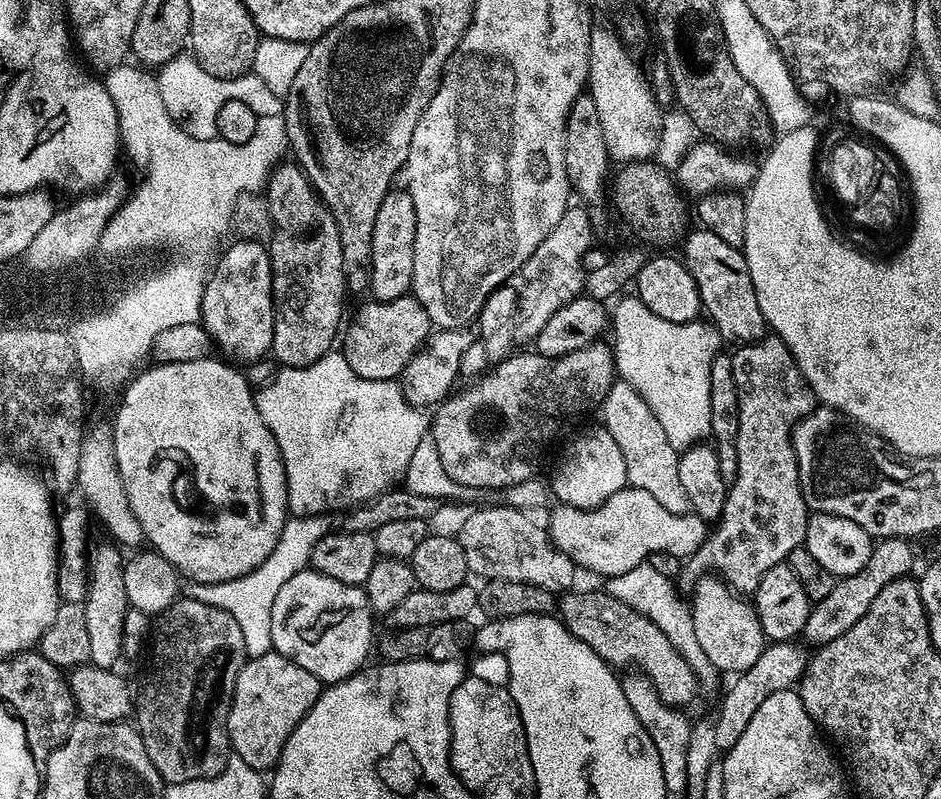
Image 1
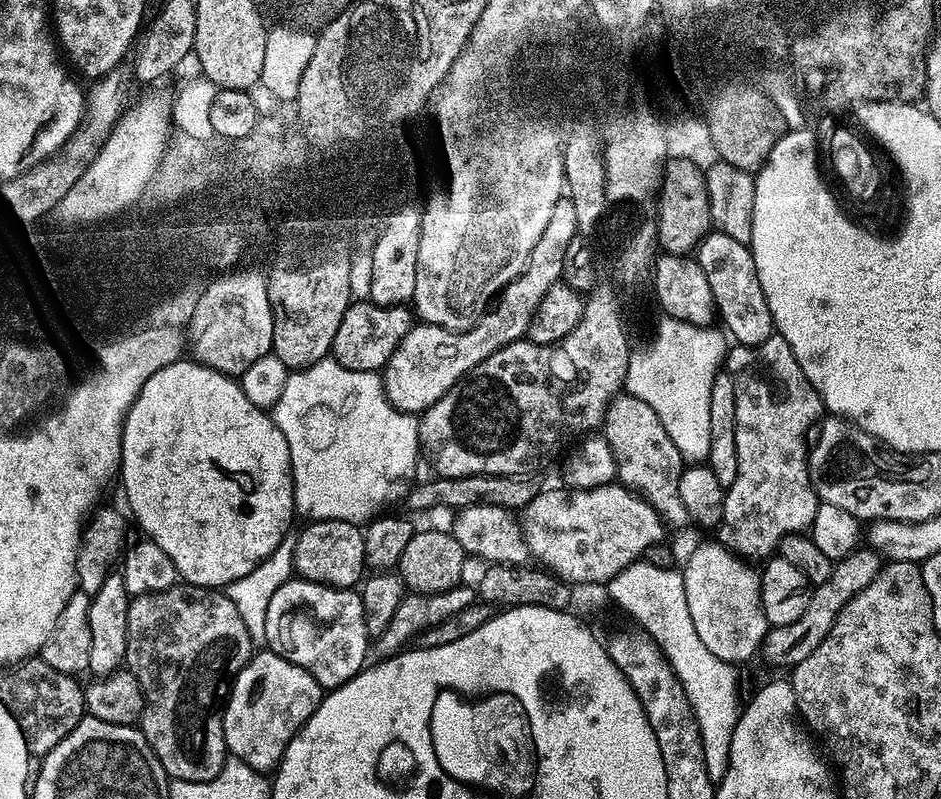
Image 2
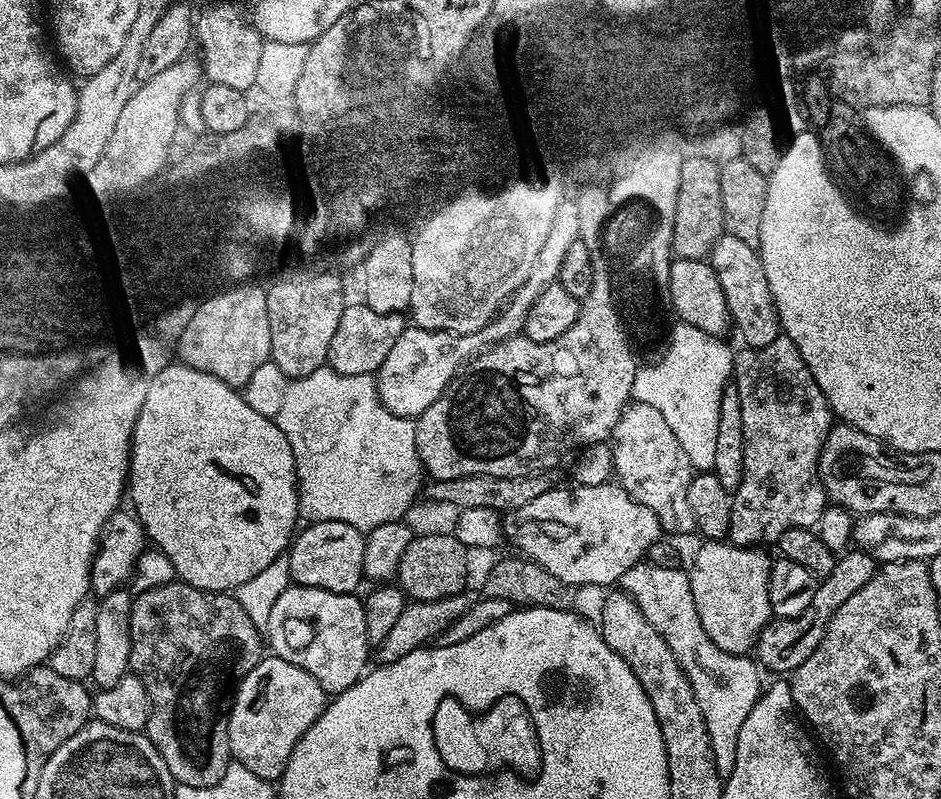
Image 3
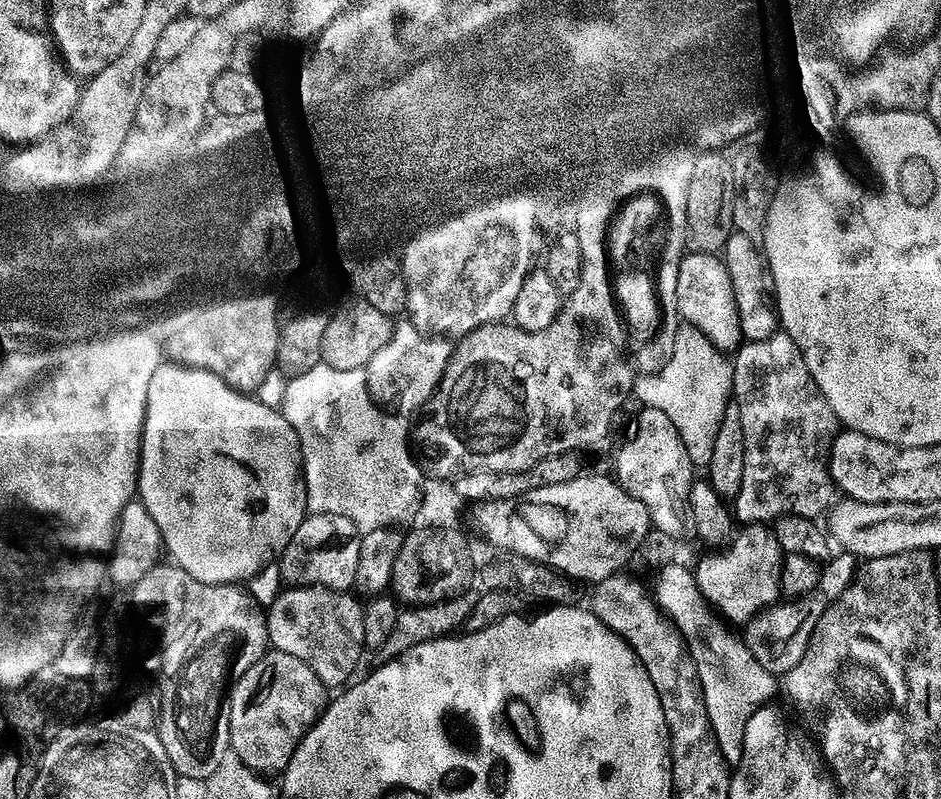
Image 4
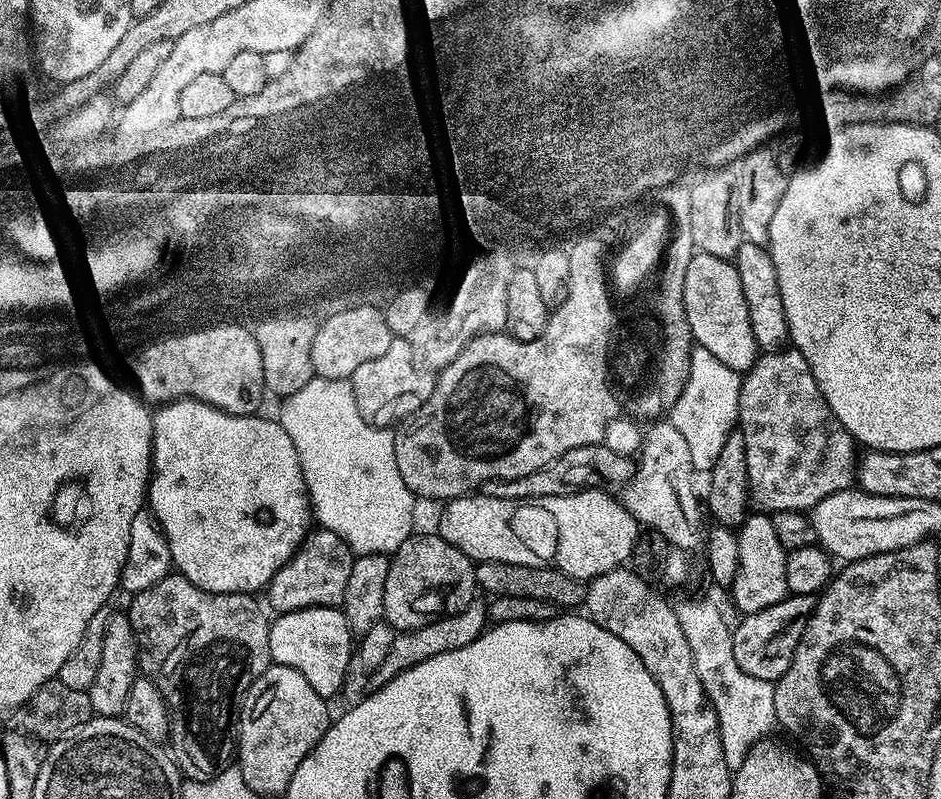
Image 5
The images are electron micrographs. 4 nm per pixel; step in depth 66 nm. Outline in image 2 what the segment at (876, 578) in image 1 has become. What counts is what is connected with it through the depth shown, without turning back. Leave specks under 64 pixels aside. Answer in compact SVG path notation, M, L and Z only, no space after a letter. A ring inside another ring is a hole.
M868 546L861 547L851 556L847 556L845 560L839 561L833 567L832 576L828 581L815 585L808 605L804 607L804 612L798 618L798 622L790 622L781 628L769 627L768 633L764 636L762 656L765 656L772 664L788 664L787 666L798 665L806 658L810 658L810 654L814 654L814 650L818 650L822 638L826 638L826 634L830 634L830 630L841 612L848 607L849 602L859 592L866 590L874 582L881 567L881 554Z

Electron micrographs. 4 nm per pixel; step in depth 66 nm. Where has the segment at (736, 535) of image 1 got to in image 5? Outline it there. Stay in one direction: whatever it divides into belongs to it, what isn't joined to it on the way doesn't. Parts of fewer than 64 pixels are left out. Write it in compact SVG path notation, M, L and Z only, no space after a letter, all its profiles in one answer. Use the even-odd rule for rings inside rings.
M797 348L757 355L756 364L740 381L738 410L738 431L746 438L748 498L757 513L804 512L822 498L853 487L858 445L830 410Z

